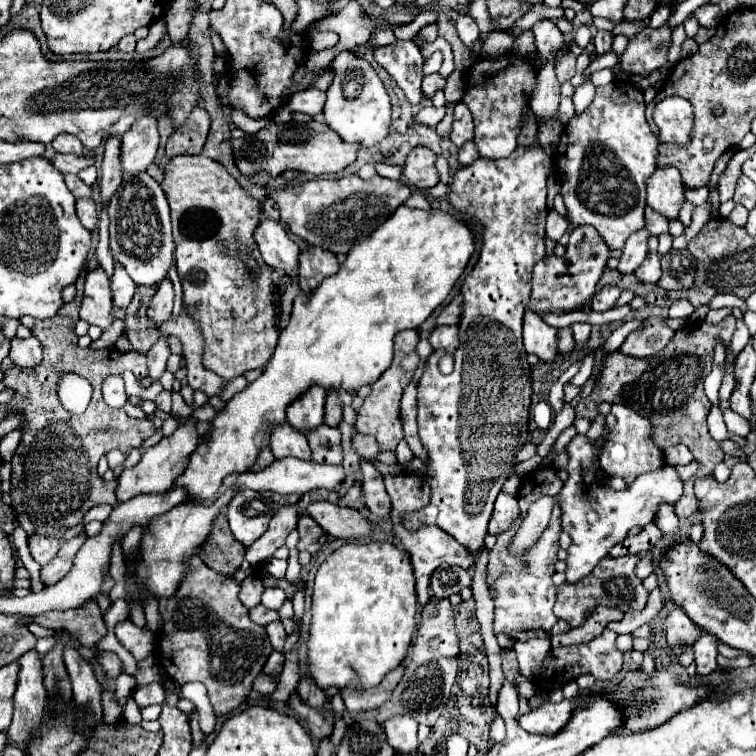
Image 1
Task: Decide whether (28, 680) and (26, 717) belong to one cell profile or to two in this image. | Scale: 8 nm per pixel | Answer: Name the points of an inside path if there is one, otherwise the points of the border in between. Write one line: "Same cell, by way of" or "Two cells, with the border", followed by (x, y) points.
Same cell, by way of (24, 698)

